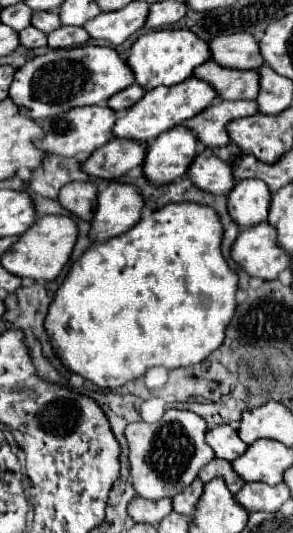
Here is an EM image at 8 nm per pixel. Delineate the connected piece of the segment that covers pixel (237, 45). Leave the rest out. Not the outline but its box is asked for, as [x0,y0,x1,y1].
[209,33,263,69]

